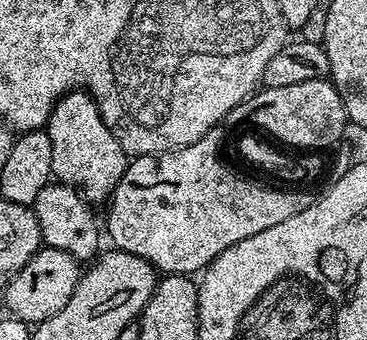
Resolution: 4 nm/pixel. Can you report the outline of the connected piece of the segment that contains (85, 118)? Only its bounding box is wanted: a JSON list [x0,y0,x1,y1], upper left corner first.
[47,89,131,204]

